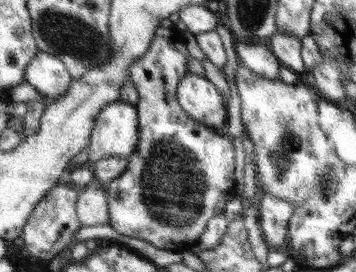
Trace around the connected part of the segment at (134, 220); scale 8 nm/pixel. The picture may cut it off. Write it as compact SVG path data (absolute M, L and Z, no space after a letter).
M159 27L155 36L152 39L150 48L144 56L140 56L140 60L136 60L132 66L130 66L130 72L128 72L128 78L133 82L134 88L139 94L139 101L135 104L138 113L138 127L140 127L140 132L138 134L139 139L137 140L137 145L135 151L128 156L128 164L124 169L124 172L115 178L112 182L107 185L107 199L108 199L108 216L109 224L124 236L130 236L132 238L139 238L140 240L146 240L148 244L156 246L156 248L162 248L162 250L174 250L181 253L185 249L197 245L200 240L200 236L204 232L208 220L213 216L220 213L224 213L224 208L226 202L231 200L238 190L236 189L234 180L234 147L232 141L229 137L224 137L222 134L217 133L210 127L202 126L196 120L192 119L184 110L180 108L177 101L177 86L178 83L189 75L186 71L186 57L188 57L189 52L186 47L186 38L184 34L178 33L176 30L171 28Z

